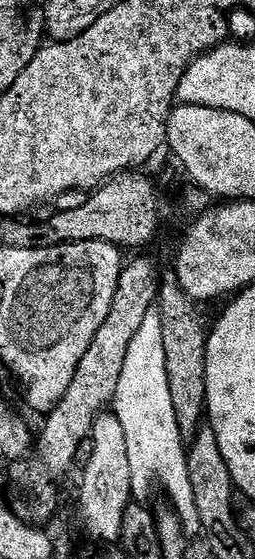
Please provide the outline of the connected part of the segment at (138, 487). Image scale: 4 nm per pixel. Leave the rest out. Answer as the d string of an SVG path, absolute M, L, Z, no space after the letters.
M156 308L144 316L144 324L140 324L132 344L128 344L128 356L124 356L124 372L120 372L120 384L116 384L112 413L116 420L120 420L128 443L128 465L132 471L131 495L135 499L146 500L150 489L158 485L170 497L169 505L182 522L183 531L190 536L201 535L200 512L196 512L196 496L192 492L190 469L186 463L188 448L172 408L161 316Z

